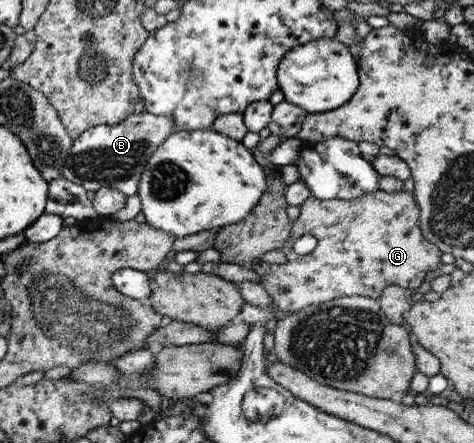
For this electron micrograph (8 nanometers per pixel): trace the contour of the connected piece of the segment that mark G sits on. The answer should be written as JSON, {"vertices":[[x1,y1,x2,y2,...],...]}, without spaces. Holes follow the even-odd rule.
{"vertices":[[377,189,349,200,318,200,310,195,298,206,300,207,299,214,292,220,289,239,280,249,284,253,285,264,272,264,268,272,261,275,261,285,280,315,339,297,357,295,375,300,380,296,383,287,389,284,415,290,421,285,427,273,443,265,439,261,441,252,423,237,418,224,420,211,411,192,401,190,387,193],[305,233,315,237,316,245,310,253,296,255,291,250,291,245,297,237]]}

